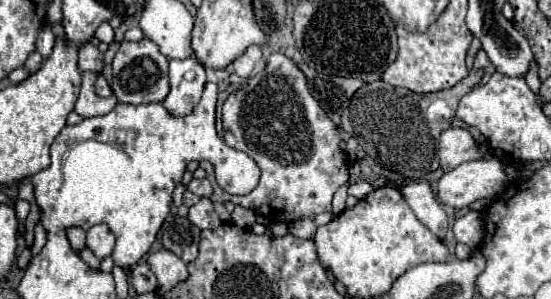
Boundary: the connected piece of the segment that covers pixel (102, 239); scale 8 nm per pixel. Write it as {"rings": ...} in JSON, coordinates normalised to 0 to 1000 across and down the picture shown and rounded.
{"rings":[[[189,746],[163,759],[156,779],[156,826],[167,833],[178,866],[189,866],[203,846],[207,806],[211,806],[211,793],[196,766],[196,753],[189,753]]]}

